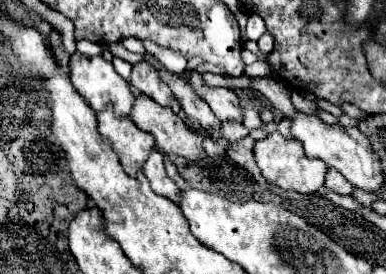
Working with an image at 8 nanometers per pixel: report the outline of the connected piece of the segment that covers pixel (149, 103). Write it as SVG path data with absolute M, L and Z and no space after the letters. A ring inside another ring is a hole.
M141 94L131 110L131 120L155 138L155 148L163 154L177 154L187 160L205 156L201 150L201 134L191 132L185 122L165 106L159 106L149 96Z

